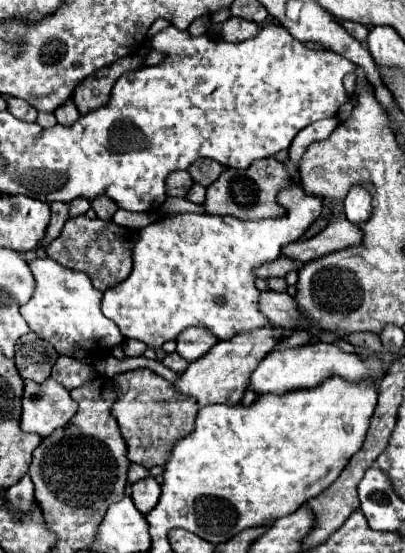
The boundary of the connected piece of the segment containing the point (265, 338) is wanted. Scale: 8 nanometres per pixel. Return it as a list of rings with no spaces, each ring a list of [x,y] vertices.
[[[266,325],[264,329],[256,329],[252,333],[238,333],[228,341],[218,341],[204,357],[200,357],[200,361],[188,365],[188,369],[174,383],[176,389],[182,395],[194,397],[200,407],[214,403],[238,405],[248,389],[248,377],[252,375],[252,369],[256,369],[260,357],[266,357],[274,349],[274,345],[282,339],[284,331],[284,327]]]

